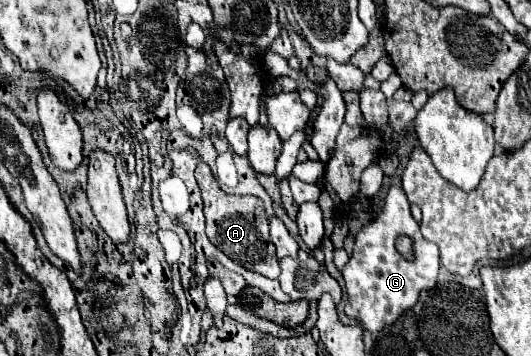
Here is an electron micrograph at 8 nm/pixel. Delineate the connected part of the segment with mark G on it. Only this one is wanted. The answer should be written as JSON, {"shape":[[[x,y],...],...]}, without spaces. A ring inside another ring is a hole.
{"shape":[[[393,184],[385,196],[383,210],[357,232],[353,254],[341,270],[347,292],[345,314],[355,318],[363,330],[371,334],[381,332],[383,326],[393,324],[405,310],[415,306],[421,290],[431,290],[435,286],[439,266],[439,248],[421,236],[401,184]],[[401,234],[413,240],[413,262],[405,260],[395,250],[395,238]]]}

